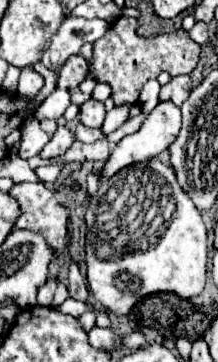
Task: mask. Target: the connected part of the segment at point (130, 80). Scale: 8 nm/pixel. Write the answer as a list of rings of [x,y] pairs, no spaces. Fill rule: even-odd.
[[[120,16],[110,24],[106,36],[102,36],[94,42],[94,54],[92,54],[88,76],[94,78],[96,82],[106,82],[112,88],[110,98],[114,100],[116,106],[136,104],[138,96],[142,92],[142,86],[150,78],[158,78],[160,72],[166,70],[170,76],[190,74],[198,64],[200,46],[188,36],[186,30],[160,34],[160,36],[148,40],[148,38],[140,36],[136,32],[136,28],[138,28],[136,18]]]

